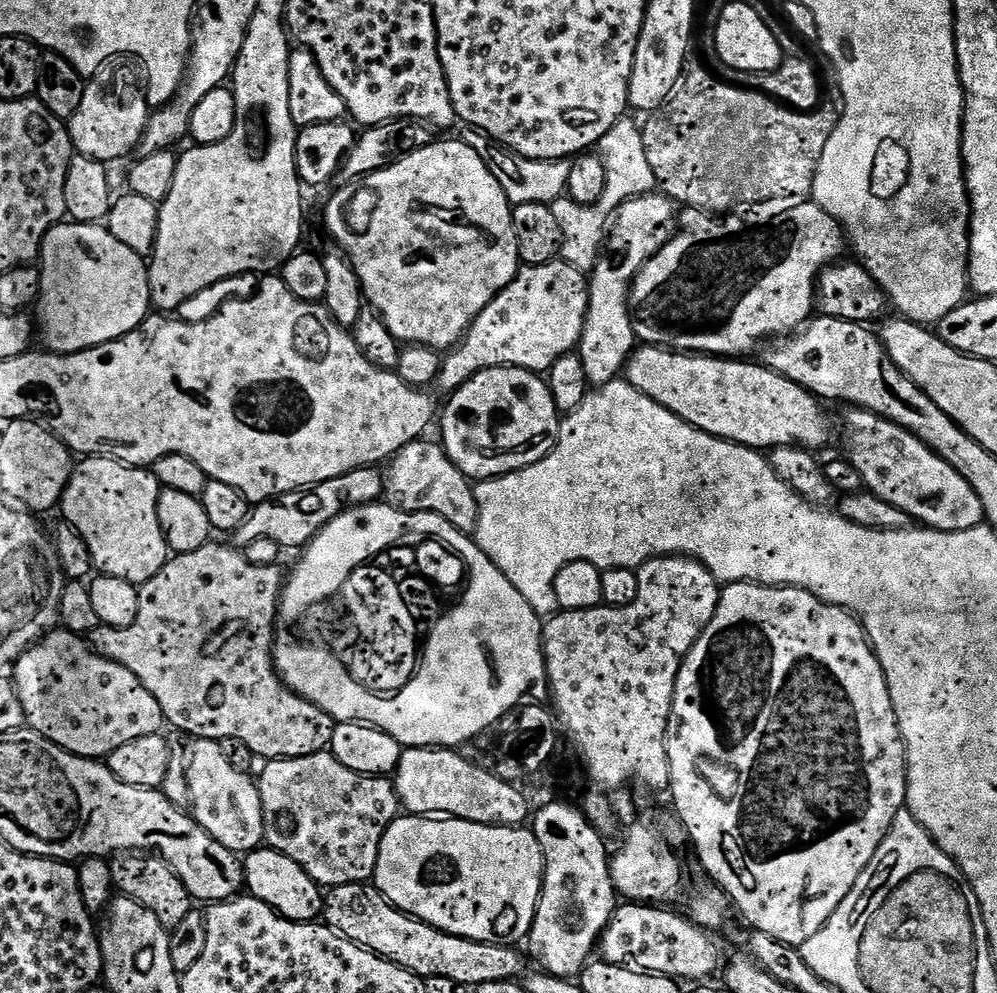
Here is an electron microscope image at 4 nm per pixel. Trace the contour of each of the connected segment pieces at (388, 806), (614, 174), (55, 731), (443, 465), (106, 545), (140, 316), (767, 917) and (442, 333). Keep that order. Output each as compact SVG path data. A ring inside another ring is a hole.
M331 751L306 754L306 758L270 760L263 767L258 783L262 794L264 844L298 862L298 866L302 866L302 870L306 870L321 889L331 890L371 881L376 875L382 838L402 812L395 783L388 776L358 774L350 770L350 766L342 766Z
M633 134L625 140L612 139L605 138L598 145L598 152L606 170L606 186L603 188L602 198L592 205L574 203L562 198L562 201L556 202L554 206L555 217L562 227L561 259L585 274L591 273L602 251L610 215L632 197L643 196L644 193L653 191L657 187L654 170L650 170L650 162L646 162L646 146L640 135Z
M53 630L48 635L43 636L37 644L26 649L14 665L14 683L16 693L22 702L22 710L24 711L24 719L27 727L33 732L42 734L50 742L54 742L62 750L66 750L75 756L85 756L87 760L100 760L107 758L114 750L118 750L118 746L126 746L126 742L134 742L134 738L146 738L147 736L157 735L161 731L160 727L165 727L166 721L162 714L162 706L158 706L158 702L154 702L154 694L150 694L150 690L146 690L146 686L142 686L142 682L138 682L138 678L134 678L134 674L130 674L130 670L126 670L126 666L122 666L118 662L106 659L105 656L99 656L92 645L88 643L83 636L78 636L74 632L67 630Z
M428 439L415 440L392 457L384 476L383 499L400 512L433 512L446 518L446 522L460 532L475 533L480 507L473 481L464 476L458 466L454 466L435 439Z
M90 456L81 459L72 469L72 477L64 491L62 509L63 518L73 531L77 532L82 542L89 548L92 567L101 576L122 578L134 585L145 584L170 558L168 543L162 534L158 522L158 498L162 485L158 482L155 471L144 466L121 464L105 456Z
M61 222L55 224L46 234L46 238L40 247L38 267L42 278L42 286L40 287L40 299L34 305L34 320L38 325L38 340L44 343L41 345L47 351L59 352L61 356L65 356L82 350L90 350L94 346L102 346L106 342L114 342L118 338L130 334L130 330L138 328L141 322L147 320L153 311L152 299L150 298L150 278L148 277L148 266L145 257L134 254L134 250L130 250L130 246L118 242L118 238L114 238L114 234L110 234L110 230L103 223L78 224L75 222Z
M745 582L743 584L727 585L721 591L720 601L714 610L714 618L710 618L706 630L702 630L702 634L696 639L694 646L688 651L682 666L678 670L678 682L672 699L672 717L668 723L668 757L670 758L670 778L672 779L670 789L672 804L677 808L675 811L678 813L679 823L683 830L685 828L688 831L688 836L692 839L693 846L696 847L696 856L700 859L701 866L708 871L708 876L712 879L709 881L728 897L734 905L735 911L737 908L752 923L751 927L755 931L770 934L770 938L793 946L804 944L806 938L814 938L814 934L818 934L818 930L822 930L822 926L826 926L830 914L834 914L834 910L838 910L838 906L842 906L842 898L846 898L846 894L850 894L850 890L854 890L854 882L858 882L862 870L866 870L866 866L870 866L870 862L874 858L878 846L882 846L894 818L899 812L905 811L908 798L908 758L904 755L904 739L900 736L900 727L896 721L894 706L890 702L890 690L886 682L886 674L878 662L876 651L868 643L864 628L852 613L846 611L845 608L822 602L817 596L801 588Z
M437 139L427 144L422 150L412 152L409 156L403 156L389 166L377 172L371 172L368 176L361 176L356 183L348 182L332 196L328 209L324 212L324 224L328 232L337 240L339 251L347 256L348 261L354 266L358 278L362 282L364 299L384 319L390 334L394 338L409 344L424 344L428 348L437 350L451 350L459 344L460 340L470 330L470 326L476 321L476 316L486 310L490 302L520 273L521 262L518 254L518 238L514 234L514 218L512 217L513 203L508 200L506 191L494 178L494 174L487 168L484 159L475 150L464 143L463 139L440 140Z

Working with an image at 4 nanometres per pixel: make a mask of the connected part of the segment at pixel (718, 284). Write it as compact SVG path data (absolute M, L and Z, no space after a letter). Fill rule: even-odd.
M805 202L793 208L786 208L779 214L781 216L777 220L770 221L765 228L744 228L741 232L731 232L720 221L723 219L713 218L709 213L699 208L685 207L678 216L676 235L672 237L670 242L666 242L666 246L662 246L662 250L658 250L658 254L654 254L654 258L650 258L650 262L646 262L646 266L642 266L642 270L636 276L636 281L632 283L630 303L632 305L632 325L636 331L637 341L648 346L666 348L674 352L691 352L702 356L722 356L725 358L744 358L749 355L747 352L755 350L756 343L758 343L758 348L761 342L768 342L773 338L783 338L803 328L814 316L814 305L818 300L820 273L829 264L837 263L843 257L840 255L843 254L844 248L846 252L846 233L839 222L826 210L822 210L822 206L815 202Z

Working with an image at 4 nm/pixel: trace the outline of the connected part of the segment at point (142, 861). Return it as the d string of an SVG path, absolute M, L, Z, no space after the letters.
M122 852L110 860L112 887L119 895L128 896L134 902L146 906L162 926L171 930L194 910L194 897L186 890L182 878L159 854L142 852Z

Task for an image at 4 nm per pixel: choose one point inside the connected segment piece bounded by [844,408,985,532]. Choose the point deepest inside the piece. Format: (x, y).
(896, 466)

